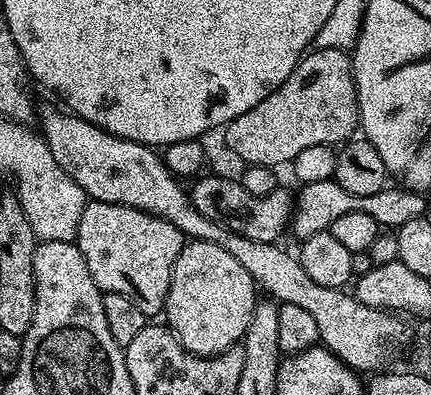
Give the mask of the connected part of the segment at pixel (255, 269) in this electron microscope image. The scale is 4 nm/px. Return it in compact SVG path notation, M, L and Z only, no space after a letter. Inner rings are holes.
M46 106L42 110L41 107L40 122L41 118L40 133L48 148L64 172L83 189L87 199L143 210L168 220L168 224L176 224L187 239L218 242L224 252L232 252L232 256L236 256L237 262L260 287L261 293L262 290L266 293L263 295L269 296L275 303L297 304L299 308L312 312L318 325L319 343L350 370L381 371L389 367L386 365L401 352L406 342L406 326L399 315L389 310L368 308L368 304L360 304L360 300L345 289L324 288L324 284L316 284L316 280L304 272L297 257L281 250L281 245L242 238L200 216L187 187L174 177L163 155L155 147L117 138L80 115L62 108L57 110L54 106Z

